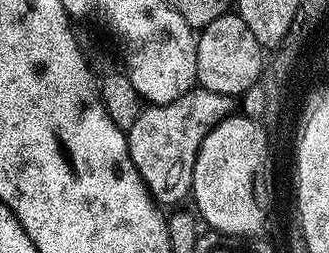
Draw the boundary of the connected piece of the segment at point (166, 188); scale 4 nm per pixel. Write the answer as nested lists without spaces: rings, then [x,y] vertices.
[[[196,87],[168,105],[148,104],[143,113],[137,115],[137,123],[126,130],[127,146],[152,201],[166,207],[188,200],[201,143],[218,121],[232,114],[231,105],[233,99],[229,95]]]

